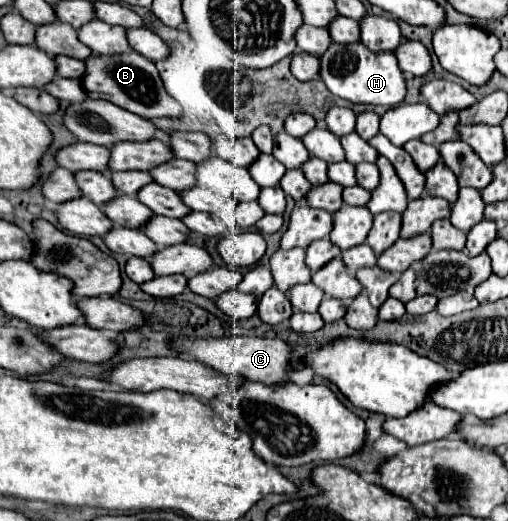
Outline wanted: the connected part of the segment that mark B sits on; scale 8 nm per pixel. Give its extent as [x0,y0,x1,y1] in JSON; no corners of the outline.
[82,50,180,118]

